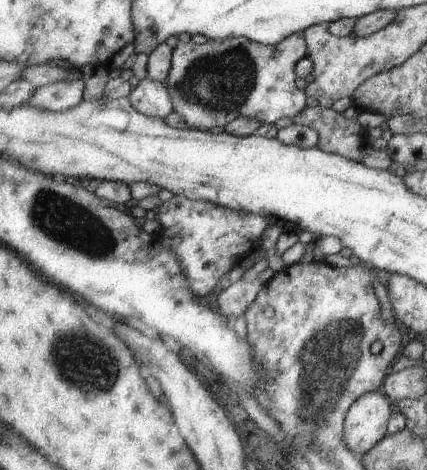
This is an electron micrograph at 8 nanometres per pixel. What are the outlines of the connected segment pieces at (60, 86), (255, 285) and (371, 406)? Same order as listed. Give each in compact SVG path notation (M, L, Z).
M82 79L54 82L44 87L36 87L25 104L39 110L66 111L83 102L84 89L85 83Z
M241 278L238 282L234 282L218 295L218 306L220 313L227 319L227 322L239 318L248 306L257 298L264 283L256 278L256 280L244 280Z
M381 391L363 393L350 406L344 422L344 441L354 454L367 454L387 436L392 401Z

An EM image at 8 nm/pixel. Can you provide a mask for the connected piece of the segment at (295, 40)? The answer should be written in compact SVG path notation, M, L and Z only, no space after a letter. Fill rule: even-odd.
M302 33L292 34L290 37L287 37L285 40L282 40L276 45L262 45L253 41L248 40L248 38L228 38L225 40L214 40L208 41L204 45L194 44L190 41L188 43L180 42L175 48L173 48L173 56L171 63L171 70L169 73L168 81L166 82L168 93L170 94L170 99L173 105L173 111L175 111L185 122L188 128L199 129L202 131L208 131L211 128L225 128L230 122L236 121L238 118L245 117L250 118L256 121L259 121L262 125L270 125L275 123L277 120L283 118L296 117L296 114L302 112L306 108L306 100L309 100L309 97L305 94L304 91L299 90L296 87L296 74L294 72L297 63L307 57L307 45Z

